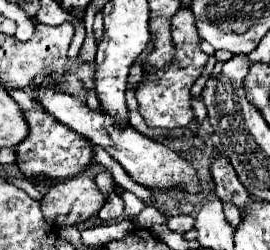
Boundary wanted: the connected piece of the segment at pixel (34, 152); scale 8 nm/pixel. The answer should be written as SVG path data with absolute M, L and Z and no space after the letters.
M42 108L26 110L24 118L30 126L30 136L22 140L16 148L18 166L28 178L68 178L82 172L92 162L92 150L88 142L68 126L54 120L54 116L46 114Z

